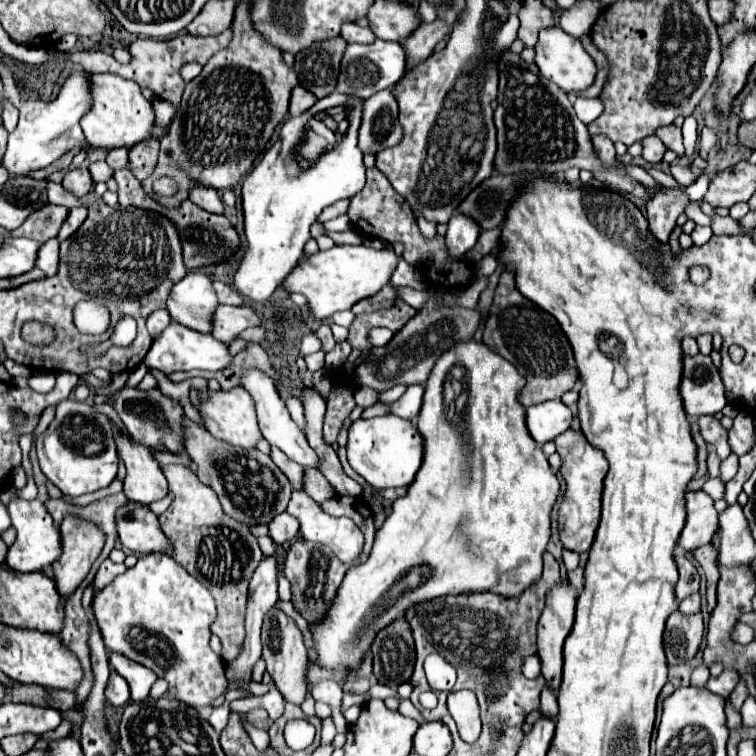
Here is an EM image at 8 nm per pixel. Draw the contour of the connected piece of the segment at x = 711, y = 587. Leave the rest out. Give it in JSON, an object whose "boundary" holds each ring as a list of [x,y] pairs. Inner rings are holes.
{"boundary":[[[702,545],[692,555],[696,557],[696,561],[702,565],[704,573],[706,573],[706,579],[708,579],[708,609],[712,611],[714,605],[716,605],[716,585],[718,585],[718,579],[720,579],[720,573],[718,573],[718,567],[716,567],[718,553],[714,551],[714,545]]]}

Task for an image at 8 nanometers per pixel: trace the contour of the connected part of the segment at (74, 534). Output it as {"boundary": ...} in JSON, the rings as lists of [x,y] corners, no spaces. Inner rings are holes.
{"boundary":[[[66,517],[60,525],[60,535],[62,535],[62,555],[52,563],[52,569],[54,569],[54,581],[60,597],[68,599],[88,575],[92,561],[96,561],[96,557],[100,555],[104,547],[104,533],[88,521]]]}

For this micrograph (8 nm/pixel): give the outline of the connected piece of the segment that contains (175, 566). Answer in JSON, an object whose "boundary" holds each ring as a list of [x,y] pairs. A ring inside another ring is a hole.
{"boundary":[[[148,553],[138,559],[132,569],[114,579],[94,595],[92,609],[110,651],[118,651],[128,659],[152,669],[160,679],[168,681],[168,695],[194,707],[212,707],[214,699],[226,693],[226,669],[222,659],[210,649],[210,623],[216,619],[214,597],[194,579],[180,563],[162,553]]]}

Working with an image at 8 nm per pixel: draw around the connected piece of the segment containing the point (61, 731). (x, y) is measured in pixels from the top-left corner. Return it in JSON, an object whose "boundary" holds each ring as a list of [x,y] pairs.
{"boundary":[[[64,719],[64,723],[62,723],[54,733],[50,731],[50,735],[42,735],[40,739],[52,739],[52,741],[56,741],[56,739],[68,737],[68,735],[72,733],[72,725],[74,725],[74,723],[72,723],[72,719]]]}

